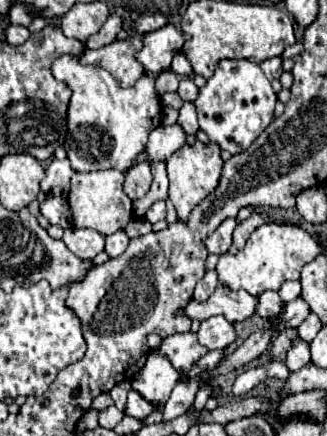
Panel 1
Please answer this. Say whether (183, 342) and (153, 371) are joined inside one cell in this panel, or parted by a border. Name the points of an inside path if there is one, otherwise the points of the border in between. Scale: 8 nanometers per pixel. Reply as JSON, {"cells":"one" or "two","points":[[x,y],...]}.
{"cells":"two","points":[[156,350],[158,354],[167,357],[171,365],[177,369],[179,372],[178,382]]}

